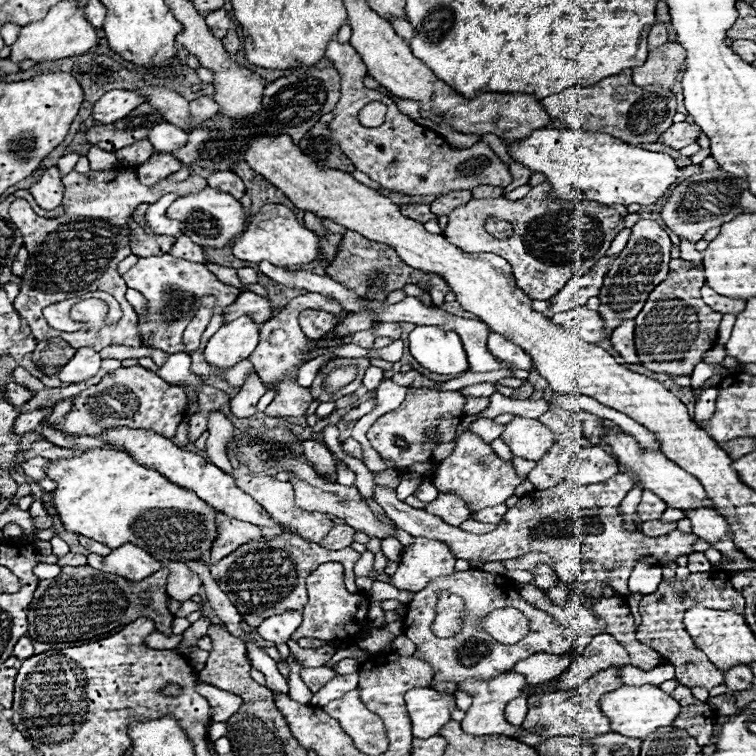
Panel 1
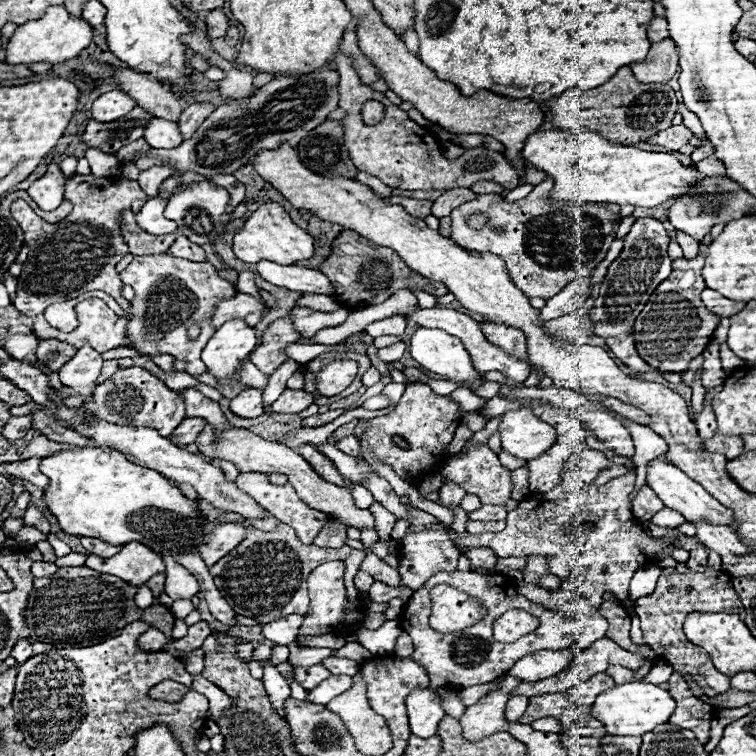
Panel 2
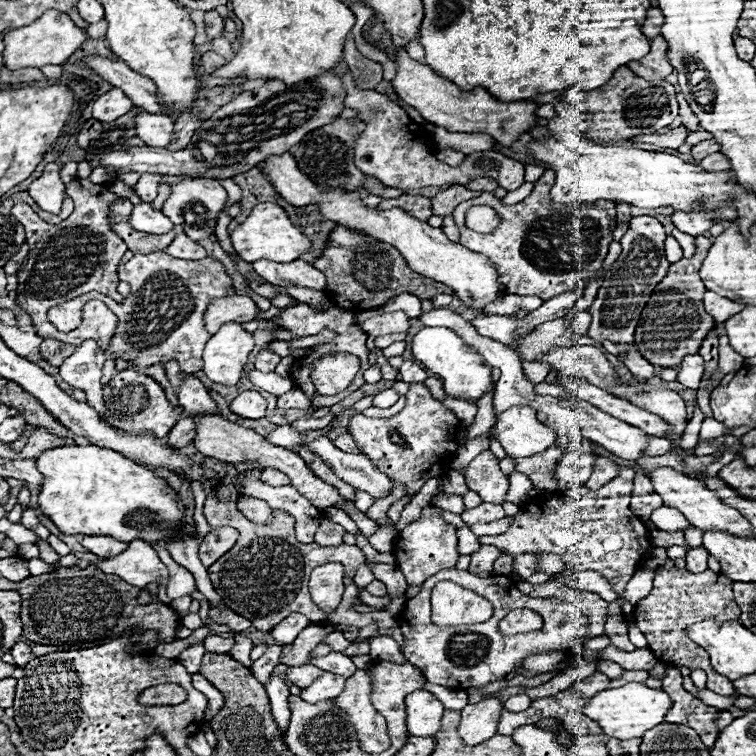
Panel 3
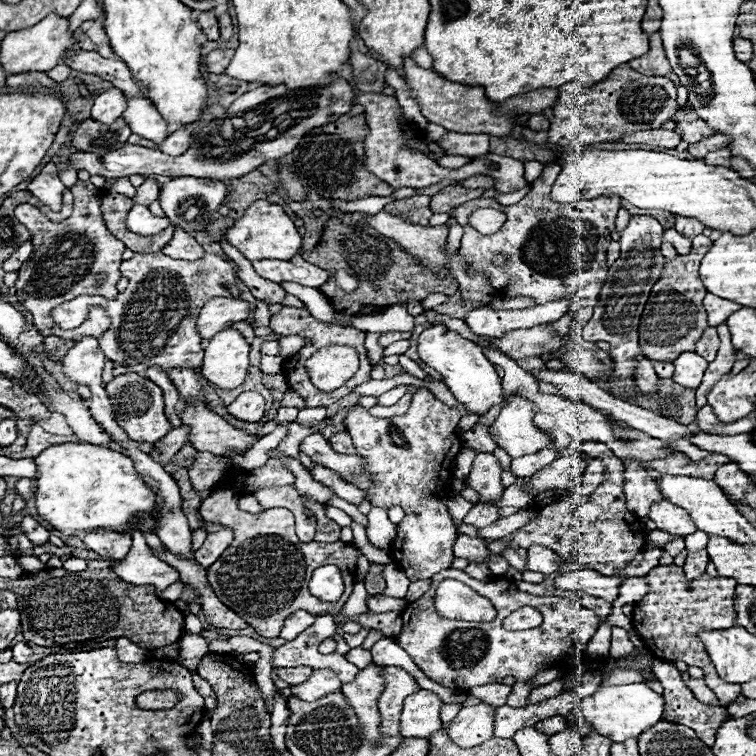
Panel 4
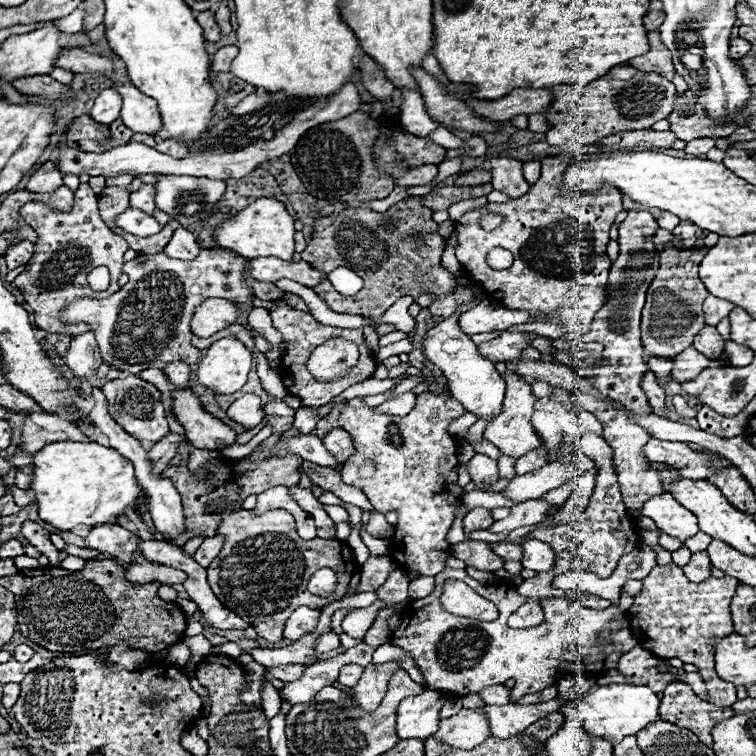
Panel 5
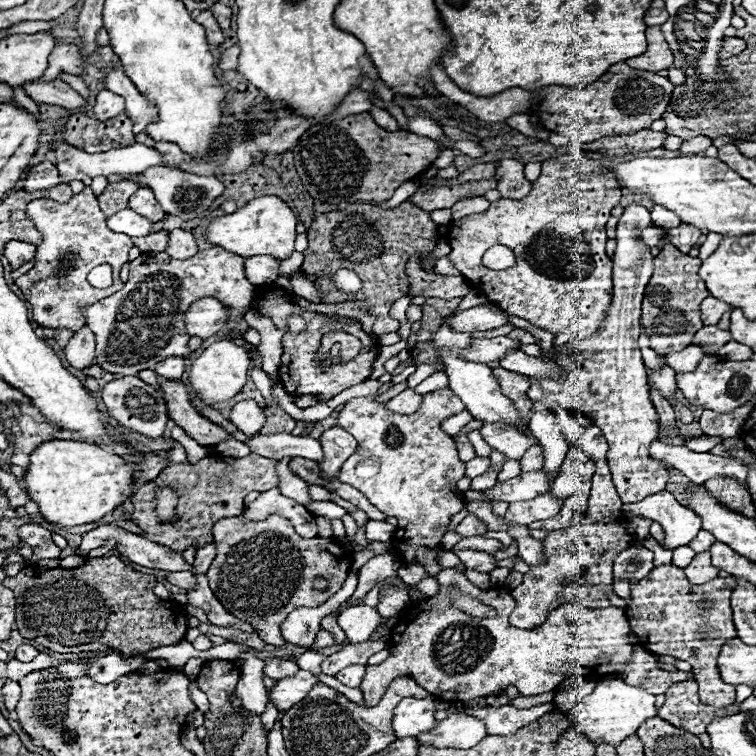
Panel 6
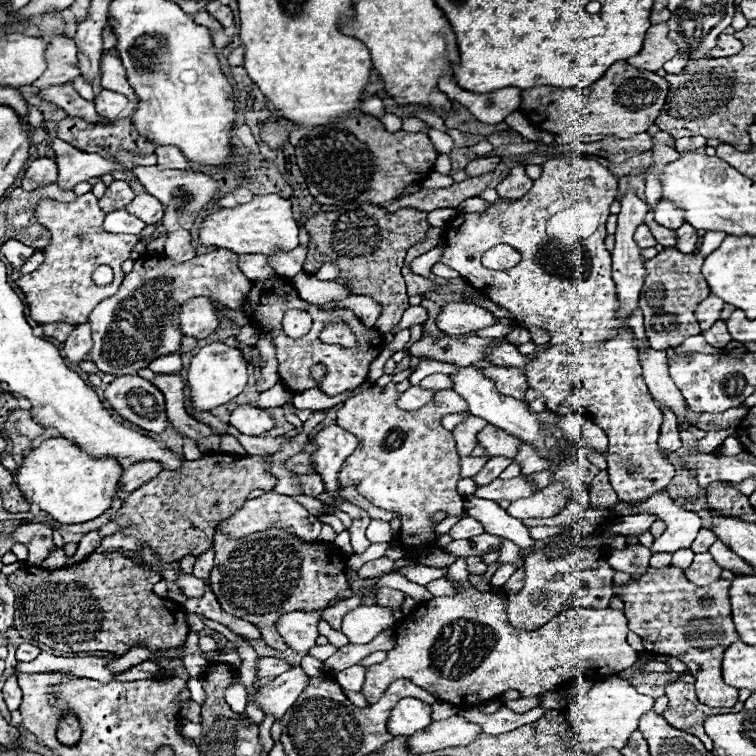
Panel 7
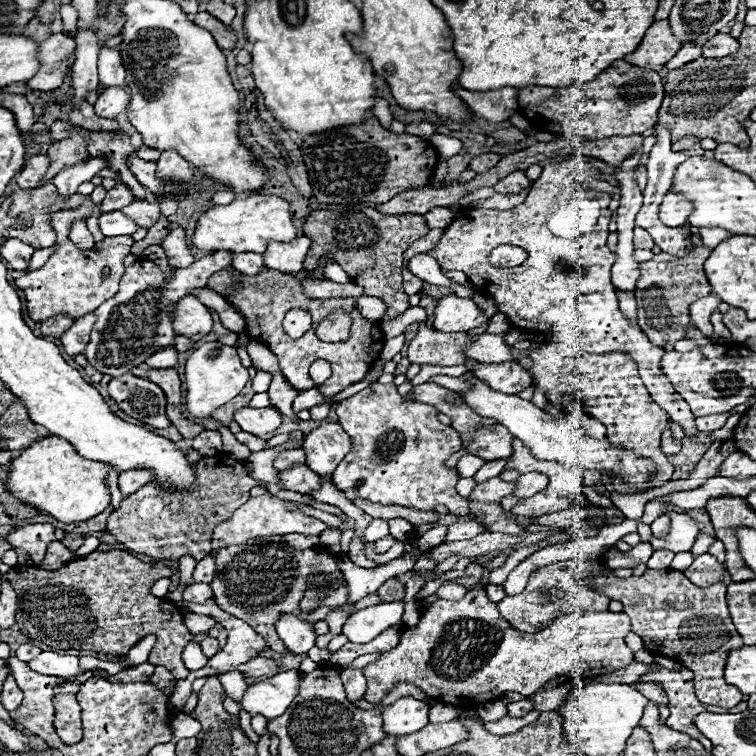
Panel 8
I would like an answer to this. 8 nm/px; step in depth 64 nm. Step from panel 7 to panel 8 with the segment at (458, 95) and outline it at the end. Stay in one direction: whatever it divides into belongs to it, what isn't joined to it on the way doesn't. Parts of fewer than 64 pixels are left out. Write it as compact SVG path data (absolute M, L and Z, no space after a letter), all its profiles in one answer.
M460 86L454 92L472 108L478 118L490 122L504 122L516 114L516 88L502 88L492 92L470 92Z

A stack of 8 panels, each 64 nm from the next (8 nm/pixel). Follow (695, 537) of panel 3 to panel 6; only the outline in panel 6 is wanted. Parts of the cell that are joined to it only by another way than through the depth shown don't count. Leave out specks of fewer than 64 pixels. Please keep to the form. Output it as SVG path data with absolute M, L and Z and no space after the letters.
M700 530L698 536L688 544L694 552L702 552L702 550L708 550L712 544L714 544L714 536L708 532L708 530Z

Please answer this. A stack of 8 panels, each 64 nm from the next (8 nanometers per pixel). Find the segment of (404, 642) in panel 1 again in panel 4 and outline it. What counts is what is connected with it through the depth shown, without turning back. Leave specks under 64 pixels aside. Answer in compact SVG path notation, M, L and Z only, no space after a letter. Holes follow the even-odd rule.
M216 490L200 506L204 520L220 522L234 532L234 542L230 542L230 548L226 548L218 562L208 568L208 582L214 588L214 594L264 638L278 638L284 620L300 608L308 610L314 616L326 614L328 610L332 616L338 616L340 608L352 592L358 550L342 540L332 544L316 540L310 544L300 542L294 534L294 516L290 510L270 508L260 514L248 514L238 508L238 498L240 496L234 490ZM326 564L342 566L344 594L334 604L318 602L318 598L314 598L306 586L306 582L310 582L310 574L318 566ZM384 612L380 614L364 614L364 626L378 628L387 637L396 638L401 631L403 620L400 612Z

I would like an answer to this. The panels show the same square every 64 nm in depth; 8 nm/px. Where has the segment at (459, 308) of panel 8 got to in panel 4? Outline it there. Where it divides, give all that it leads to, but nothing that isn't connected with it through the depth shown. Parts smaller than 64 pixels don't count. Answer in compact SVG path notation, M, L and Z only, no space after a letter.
M556 300L542 306L526 308L526 310L492 310L492 304L488 302L476 310L470 310L464 322L474 334L500 338L510 330L556 322L566 314L566 310L568 310L566 300Z

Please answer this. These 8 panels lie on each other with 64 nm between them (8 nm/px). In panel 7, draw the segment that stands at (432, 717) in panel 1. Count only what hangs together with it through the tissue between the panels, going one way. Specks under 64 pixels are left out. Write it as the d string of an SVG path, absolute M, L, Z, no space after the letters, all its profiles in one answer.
M402 698L390 712L386 722L388 732L394 736L410 736L430 726L430 704L416 698Z

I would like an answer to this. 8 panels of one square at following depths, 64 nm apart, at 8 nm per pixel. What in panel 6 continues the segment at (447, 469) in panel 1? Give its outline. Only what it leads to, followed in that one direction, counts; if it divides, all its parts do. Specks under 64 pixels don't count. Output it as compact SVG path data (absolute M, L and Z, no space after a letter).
M476 456L476 458L472 458L472 460L466 462L466 476L468 478L476 478L476 476L484 474L488 470L488 466L490 466L490 460L488 458Z

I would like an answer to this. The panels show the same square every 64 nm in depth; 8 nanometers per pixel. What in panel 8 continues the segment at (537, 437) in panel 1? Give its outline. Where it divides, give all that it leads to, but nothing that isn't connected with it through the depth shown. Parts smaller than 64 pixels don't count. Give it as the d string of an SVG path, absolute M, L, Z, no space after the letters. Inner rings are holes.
M514 360L500 362L500 364L476 362L476 366L472 368L472 374L476 378L482 378L488 386L492 386L492 390L502 394L516 395L520 390L532 386L530 374ZM501 424L482 426L478 430L474 430L472 438L468 440L466 452L480 456L486 462L510 458L512 440L514 440L514 436Z

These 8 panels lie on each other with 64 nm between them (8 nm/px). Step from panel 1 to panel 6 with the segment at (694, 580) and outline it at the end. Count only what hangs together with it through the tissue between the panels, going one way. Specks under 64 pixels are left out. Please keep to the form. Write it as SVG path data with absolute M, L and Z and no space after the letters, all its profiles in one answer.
M664 564L654 568L638 584L630 586L630 604L626 608L630 630L640 638L640 644L654 654L690 662L698 680L698 694L702 702L714 708L726 708L736 702L734 686L722 682L718 674L718 650L724 642L736 636L730 608L730 594L734 586L736 580L732 576L714 578L706 584L694 586L686 580L682 568Z

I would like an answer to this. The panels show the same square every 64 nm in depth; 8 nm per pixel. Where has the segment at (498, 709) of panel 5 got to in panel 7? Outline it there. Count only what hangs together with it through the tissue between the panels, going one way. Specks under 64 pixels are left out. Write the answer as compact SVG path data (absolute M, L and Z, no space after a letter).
M540 706L532 708L524 714L516 714L508 708L502 708L496 714L482 714L482 712L478 712L478 708L466 708L466 710L460 710L460 716L464 716L468 722L478 722L486 734L498 736L498 734L512 732L518 726L524 726L524 724L530 724L530 722L538 720L544 712L546 710L540 708Z

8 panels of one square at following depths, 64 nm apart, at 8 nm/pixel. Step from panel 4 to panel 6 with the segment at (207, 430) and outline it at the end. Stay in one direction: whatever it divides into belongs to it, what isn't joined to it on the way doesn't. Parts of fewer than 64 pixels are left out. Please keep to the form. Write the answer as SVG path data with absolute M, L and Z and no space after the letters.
M160 376L158 380L160 390L164 392L166 406L168 406L168 416L170 420L180 426L190 438L194 438L200 446L214 446L220 440L228 438L230 434L222 430L220 426L208 422L202 418L190 404L190 394L184 382L180 380L166 380Z

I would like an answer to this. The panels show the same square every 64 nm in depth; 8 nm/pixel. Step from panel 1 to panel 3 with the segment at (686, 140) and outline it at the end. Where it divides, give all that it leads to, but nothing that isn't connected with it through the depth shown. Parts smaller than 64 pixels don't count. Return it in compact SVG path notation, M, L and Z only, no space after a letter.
M684 126L672 128L672 130L666 128L666 130L658 130L654 134L642 134L642 136L638 134L638 136L632 138L632 142L648 142L648 144L656 144L656 146L662 146L662 148L676 150L684 144L686 134L688 134L688 130Z

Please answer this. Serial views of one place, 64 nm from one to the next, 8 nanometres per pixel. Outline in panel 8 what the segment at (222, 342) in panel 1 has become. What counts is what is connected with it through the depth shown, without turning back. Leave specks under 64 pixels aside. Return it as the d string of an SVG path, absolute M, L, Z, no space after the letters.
M206 342L196 348L186 362L186 408L196 418L212 418L212 412L242 392L248 382L248 370L240 364L236 348L220 342Z

